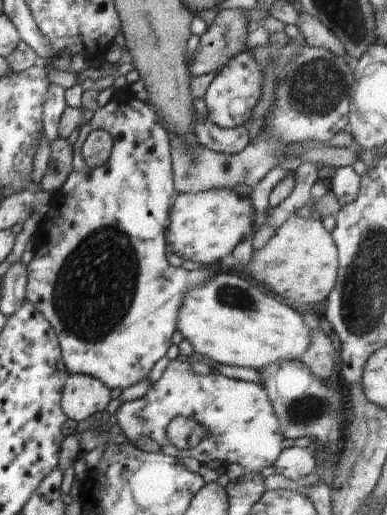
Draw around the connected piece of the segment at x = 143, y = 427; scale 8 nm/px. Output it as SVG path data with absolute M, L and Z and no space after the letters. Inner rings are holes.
M171 359L161 378L149 387L147 393L136 401L115 404L112 408L122 433L135 444L139 438L152 438L165 454L184 458L192 456L200 464L209 461L223 461L225 464L239 464L246 471L261 473L263 468L274 466L282 453L282 435L278 416L273 405L259 383L233 380L219 372L211 372L206 376L195 374L192 363L187 360Z

